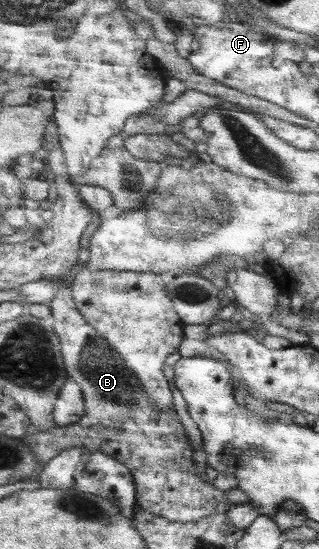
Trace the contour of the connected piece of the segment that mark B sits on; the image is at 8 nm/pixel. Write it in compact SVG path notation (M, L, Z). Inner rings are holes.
M72 282L71 285L67 283L62 286L62 290L52 300L51 307L55 320L54 331L60 340L64 365L68 376L81 385L86 400L86 412L85 417L78 424L57 427L51 432L38 432L24 437L25 444L38 458L42 468L64 451L83 448L91 453L99 452L115 457L126 464L136 484L136 504L159 517L171 522L197 522L204 516L229 511L233 505L227 502L227 492L215 488L214 482L208 482L205 476L202 478L197 474L197 468L193 462L196 449L189 444L187 432L179 421L179 416L173 409L163 411L162 406L154 402L143 390L138 377L131 372L130 368L127 368L119 353L106 341L106 337L103 337L83 316L73 296Z

